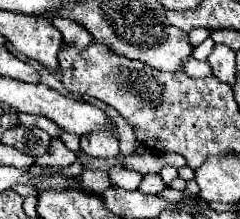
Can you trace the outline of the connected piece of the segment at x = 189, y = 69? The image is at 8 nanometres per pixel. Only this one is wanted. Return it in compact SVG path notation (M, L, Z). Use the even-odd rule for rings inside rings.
M190 58L190 62L186 62L186 66L182 66L182 72L186 72L188 76L194 76L194 78L212 75L211 67L207 61L194 60L194 58Z

